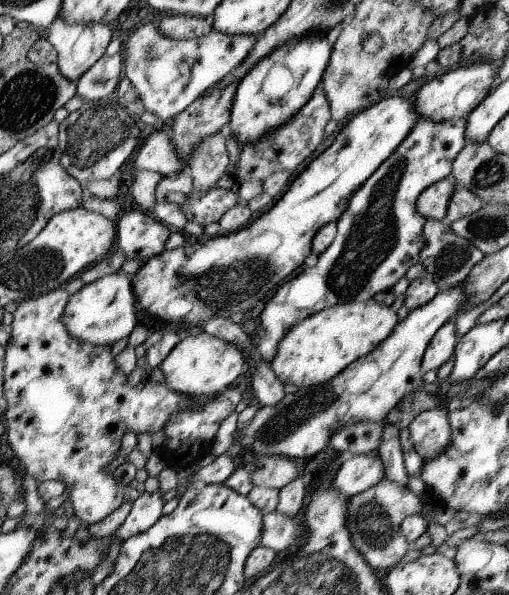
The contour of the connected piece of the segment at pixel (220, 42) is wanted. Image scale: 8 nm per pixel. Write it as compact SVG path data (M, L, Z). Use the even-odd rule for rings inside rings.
M149 22L135 29L122 44L122 74L131 82L139 94L144 110L155 114L159 124L167 122L185 110L195 98L219 80L235 66L243 62L255 44L256 36L229 36L211 29L207 36L191 40L165 38L155 22Z

